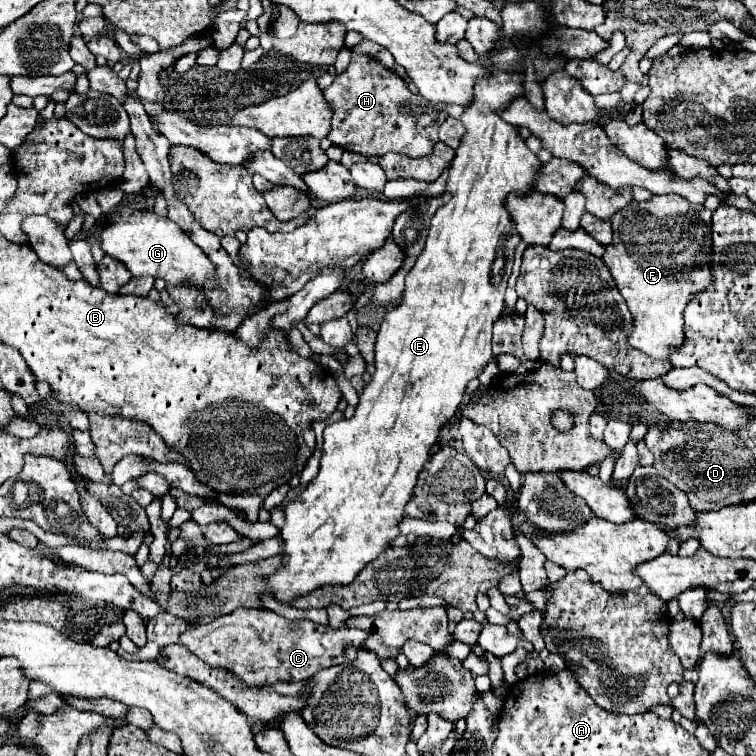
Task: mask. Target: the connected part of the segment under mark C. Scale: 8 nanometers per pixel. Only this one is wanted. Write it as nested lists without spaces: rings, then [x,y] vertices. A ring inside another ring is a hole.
[[[238,609],[230,615],[214,619],[208,625],[194,625],[180,635],[180,643],[186,645],[196,657],[210,663],[212,667],[224,667],[236,673],[236,677],[248,685],[272,685],[278,681],[288,681],[288,683],[308,681],[326,667],[354,661],[358,649],[362,649],[362,641],[366,641],[366,633],[356,627],[332,629],[328,625],[316,625],[312,621],[288,621],[264,609]]]

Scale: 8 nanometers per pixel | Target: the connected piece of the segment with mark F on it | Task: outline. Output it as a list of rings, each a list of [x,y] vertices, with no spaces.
[[[656,195],[644,203],[632,201],[626,209],[620,209],[610,217],[614,239],[604,247],[602,261],[608,265],[618,291],[622,293],[632,319],[634,329],[628,337],[628,343],[642,353],[658,359],[666,359],[670,353],[670,345],[678,347],[684,339],[684,307],[694,297],[696,291],[706,289],[712,283],[712,271],[708,265],[708,257],[712,253],[712,229],[706,223],[706,207],[692,205],[678,195]]]

